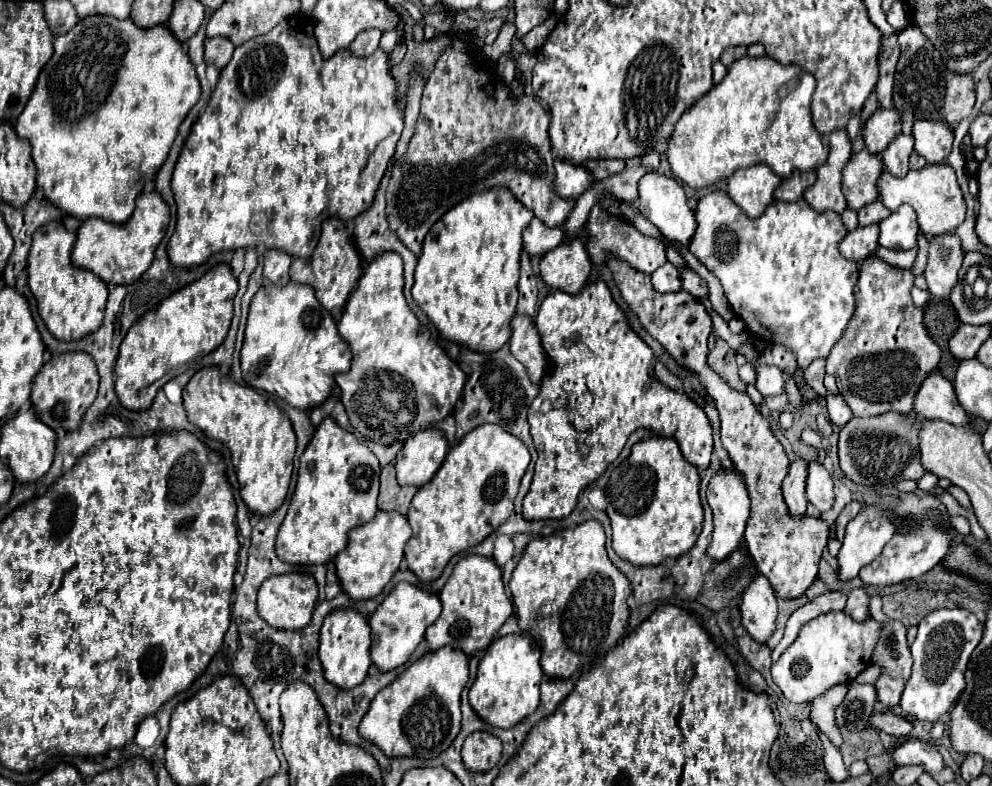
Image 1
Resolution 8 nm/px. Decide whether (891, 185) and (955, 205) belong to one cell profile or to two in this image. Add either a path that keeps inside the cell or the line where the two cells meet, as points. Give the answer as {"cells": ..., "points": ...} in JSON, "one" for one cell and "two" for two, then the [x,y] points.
{"cells":"one","points":[[951,206]]}

